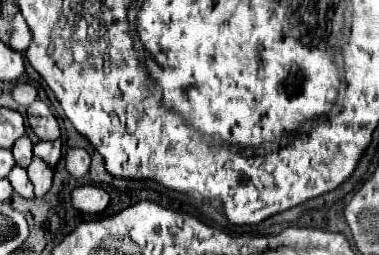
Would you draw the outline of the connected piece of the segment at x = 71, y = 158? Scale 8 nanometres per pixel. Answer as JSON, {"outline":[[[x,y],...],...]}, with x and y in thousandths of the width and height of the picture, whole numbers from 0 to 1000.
{"outline":[[[179,580],[174,596],[174,667],[195,698],[216,698],[232,682],[237,659],[237,612],[222,580]]]}

